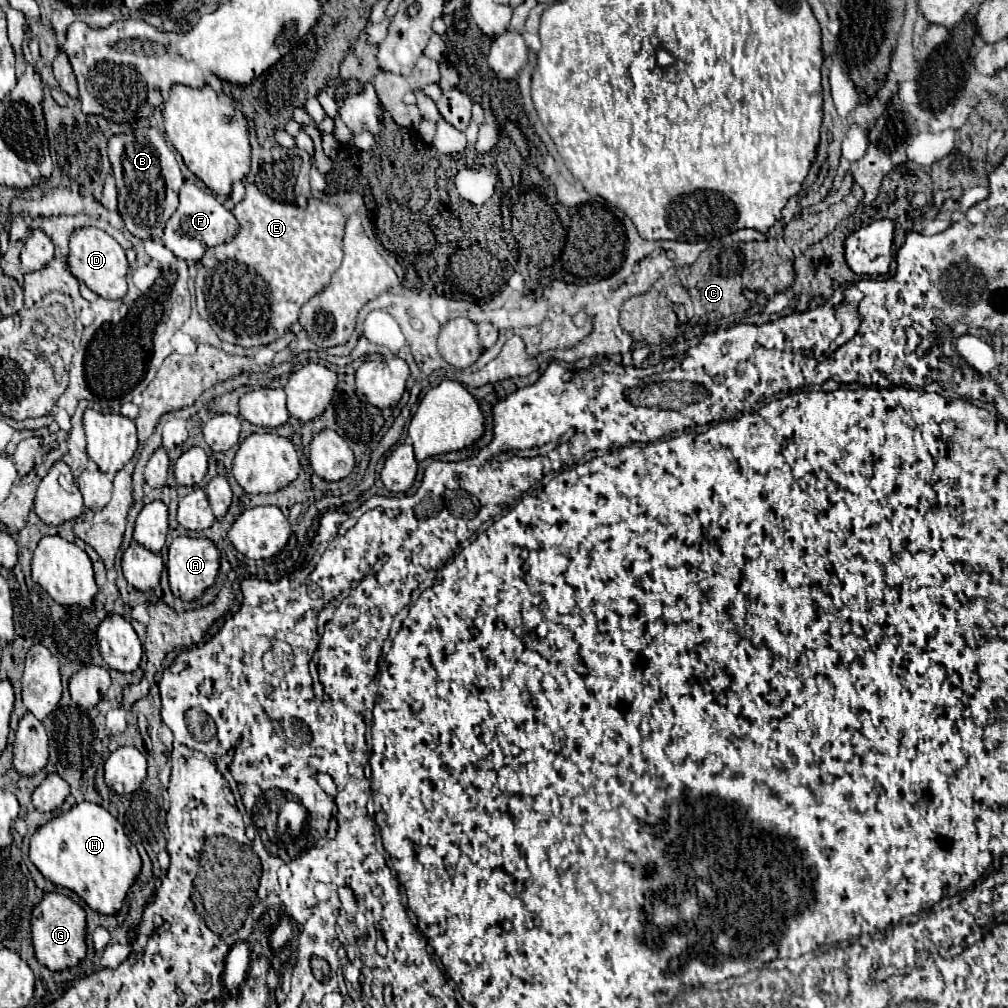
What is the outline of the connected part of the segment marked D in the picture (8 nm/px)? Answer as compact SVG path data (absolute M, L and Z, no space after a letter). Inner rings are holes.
M94 226L76 228L70 234L70 254L68 254L68 270L78 282L86 282L86 286L102 298L124 298L126 294L126 272L128 260L124 248L104 230Z

